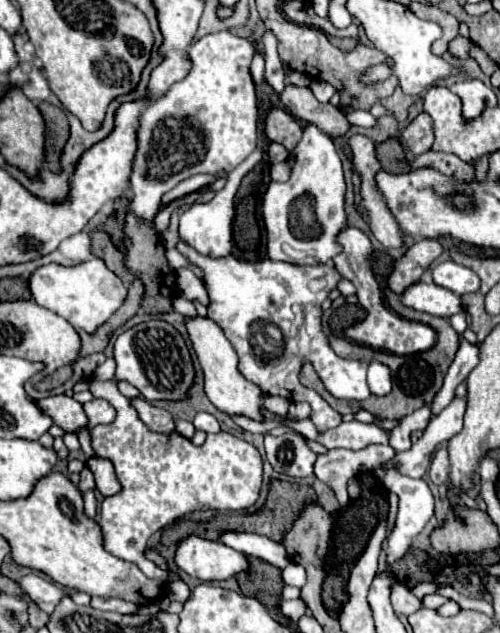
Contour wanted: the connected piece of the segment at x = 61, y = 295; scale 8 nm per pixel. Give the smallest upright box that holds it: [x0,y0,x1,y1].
[29,258,127,334]

